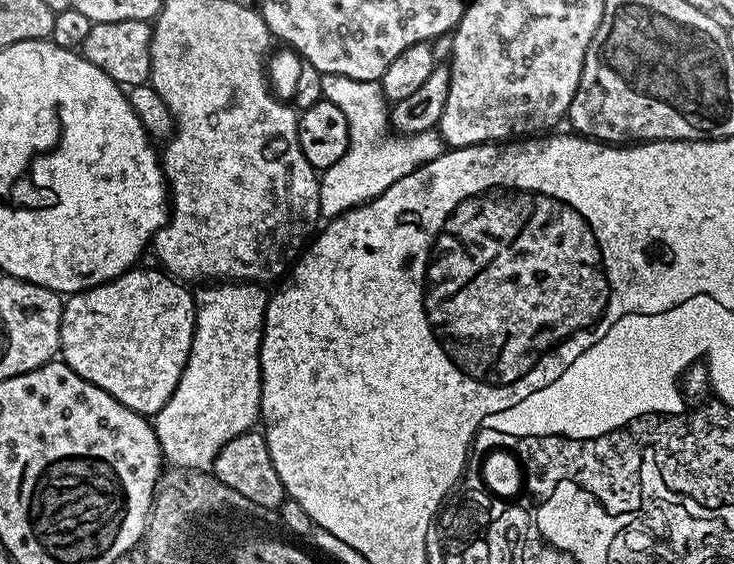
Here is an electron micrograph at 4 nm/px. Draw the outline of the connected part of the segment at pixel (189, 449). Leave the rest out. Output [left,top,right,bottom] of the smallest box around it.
[154,282,270,470]

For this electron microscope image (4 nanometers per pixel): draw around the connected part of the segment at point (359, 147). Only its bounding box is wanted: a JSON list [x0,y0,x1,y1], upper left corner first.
[318,74,446,217]

